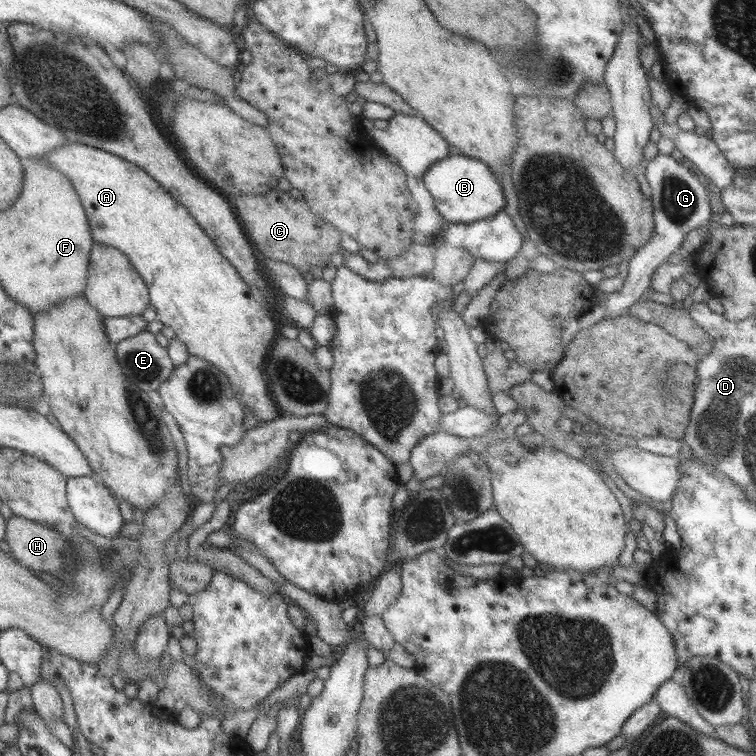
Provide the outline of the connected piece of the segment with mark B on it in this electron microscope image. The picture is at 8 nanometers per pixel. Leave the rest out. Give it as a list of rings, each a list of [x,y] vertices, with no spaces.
[[[450,154],[435,162],[423,174],[425,187],[434,199],[434,206],[447,222],[464,224],[473,223],[496,214],[504,208],[505,196],[500,179],[481,160],[460,155]]]

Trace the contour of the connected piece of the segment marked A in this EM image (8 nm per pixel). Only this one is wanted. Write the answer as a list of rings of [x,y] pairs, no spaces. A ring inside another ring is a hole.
[[[64,144],[47,152],[45,161],[70,179],[86,211],[96,244],[112,246],[129,257],[149,288],[151,304],[157,310],[158,319],[174,330],[178,340],[186,344],[188,352],[212,366],[218,366],[220,372],[228,376],[228,382],[232,384],[238,400],[244,404],[244,410],[262,420],[258,425],[282,416],[270,392],[270,379],[264,371],[268,350],[280,333],[279,325],[262,307],[262,298],[252,291],[189,210],[137,164],[92,145]]]

